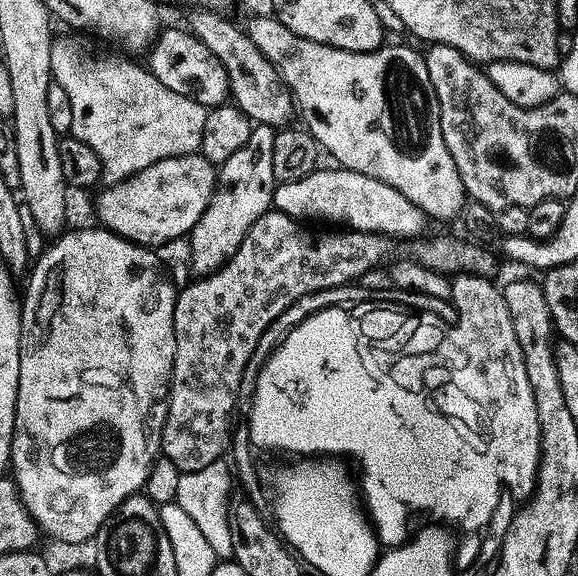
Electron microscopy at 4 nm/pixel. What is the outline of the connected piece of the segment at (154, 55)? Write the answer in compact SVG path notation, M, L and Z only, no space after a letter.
M164 28L160 32L146 54L146 68L151 70L158 81L165 83L169 91L177 91L177 95L185 95L204 107L224 104L228 100L229 90L227 72L225 67L221 67L221 59L217 59L217 55L213 55L205 43L198 41L194 33L183 29Z

